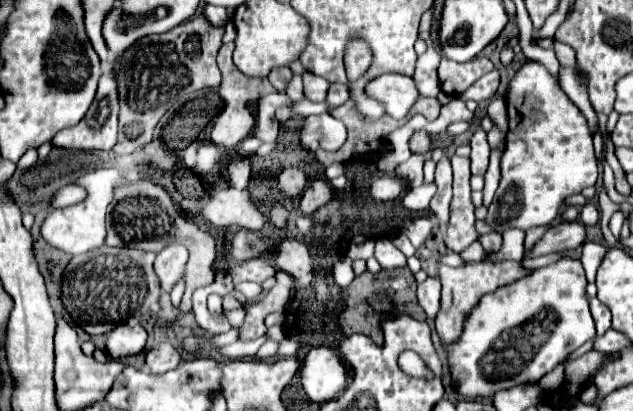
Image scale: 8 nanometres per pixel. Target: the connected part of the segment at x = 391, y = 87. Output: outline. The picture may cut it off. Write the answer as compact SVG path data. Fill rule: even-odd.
M382 74L372 82L368 82L364 92L368 94L368 98L374 98L376 102L380 102L386 114L396 120L404 118L418 98L414 80L402 74Z

